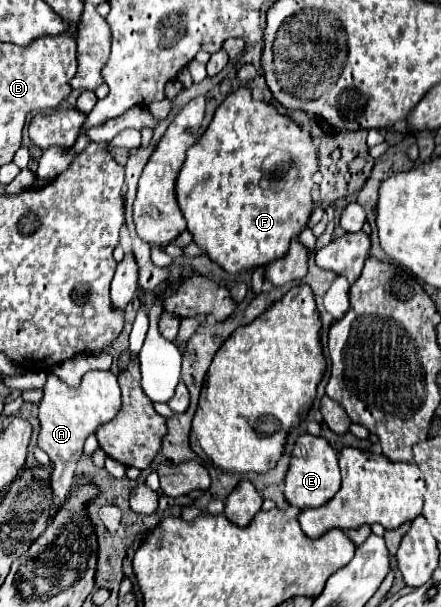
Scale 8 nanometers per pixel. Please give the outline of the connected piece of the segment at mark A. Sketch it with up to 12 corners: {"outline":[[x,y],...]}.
{"outline":[[88,371],[78,389],[48,375],[38,447],[54,463],[54,509],[84,439],[112,421],[120,387]]}

